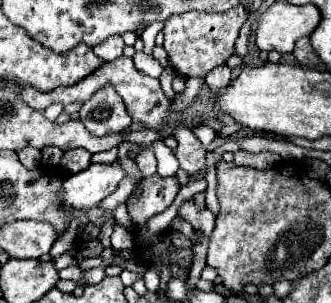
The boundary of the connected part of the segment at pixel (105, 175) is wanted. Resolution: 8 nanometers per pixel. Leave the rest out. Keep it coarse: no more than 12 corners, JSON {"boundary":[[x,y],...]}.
{"boundary":[[120,159],[70,175],[64,203],[90,209],[126,177]]}

